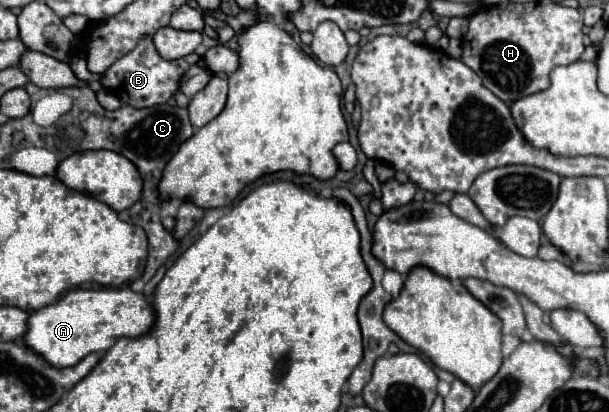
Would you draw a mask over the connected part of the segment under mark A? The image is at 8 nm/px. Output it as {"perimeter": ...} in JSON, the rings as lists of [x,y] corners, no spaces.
{"perimeter":[[[72,289],[66,293],[60,301],[46,305],[38,311],[32,311],[28,321],[26,321],[26,333],[24,333],[24,345],[42,357],[46,363],[50,363],[56,369],[62,367],[72,367],[78,361],[82,361],[90,353],[100,353],[108,351],[118,337],[140,337],[154,325],[154,309],[146,301],[142,293],[134,293],[132,289]]]}

